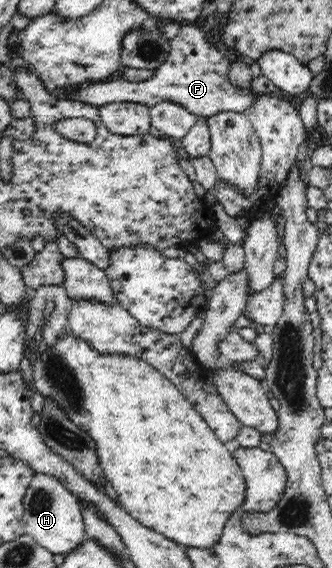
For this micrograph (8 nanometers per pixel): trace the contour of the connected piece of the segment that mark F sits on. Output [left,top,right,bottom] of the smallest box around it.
[68,23,264,117]

